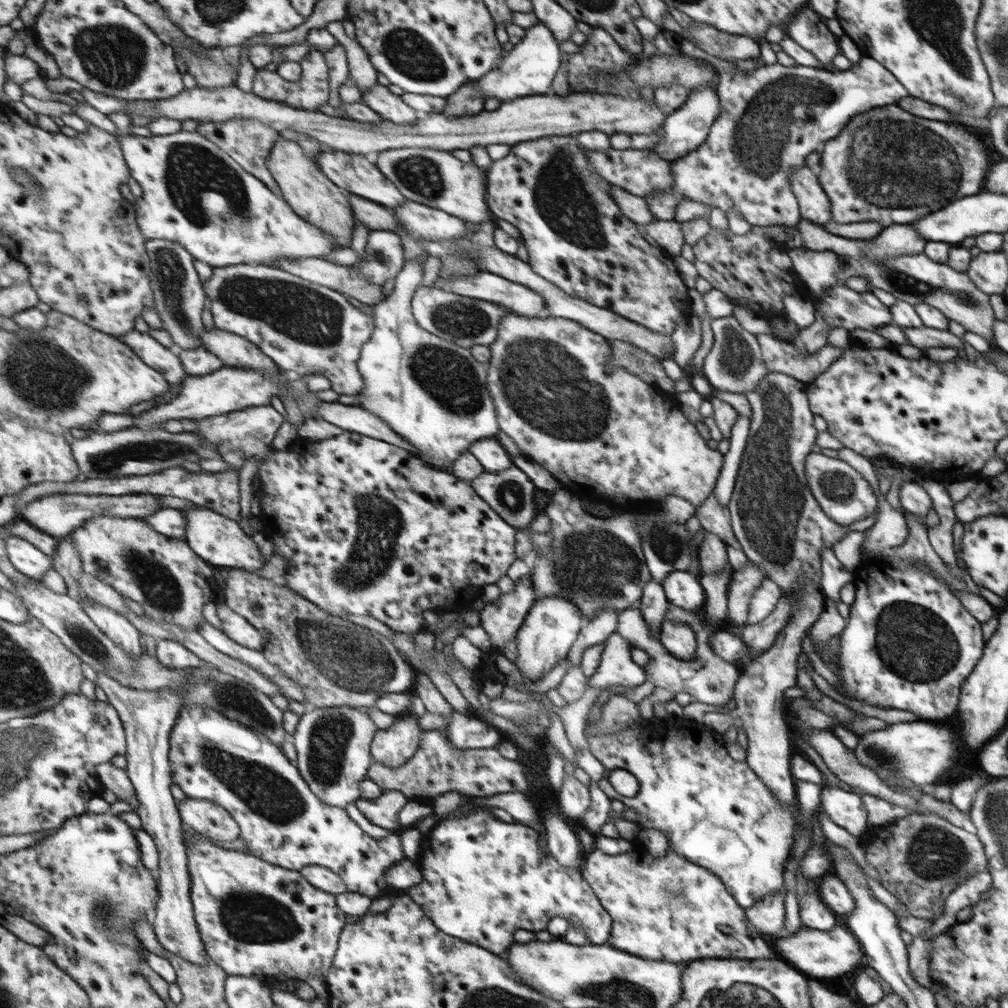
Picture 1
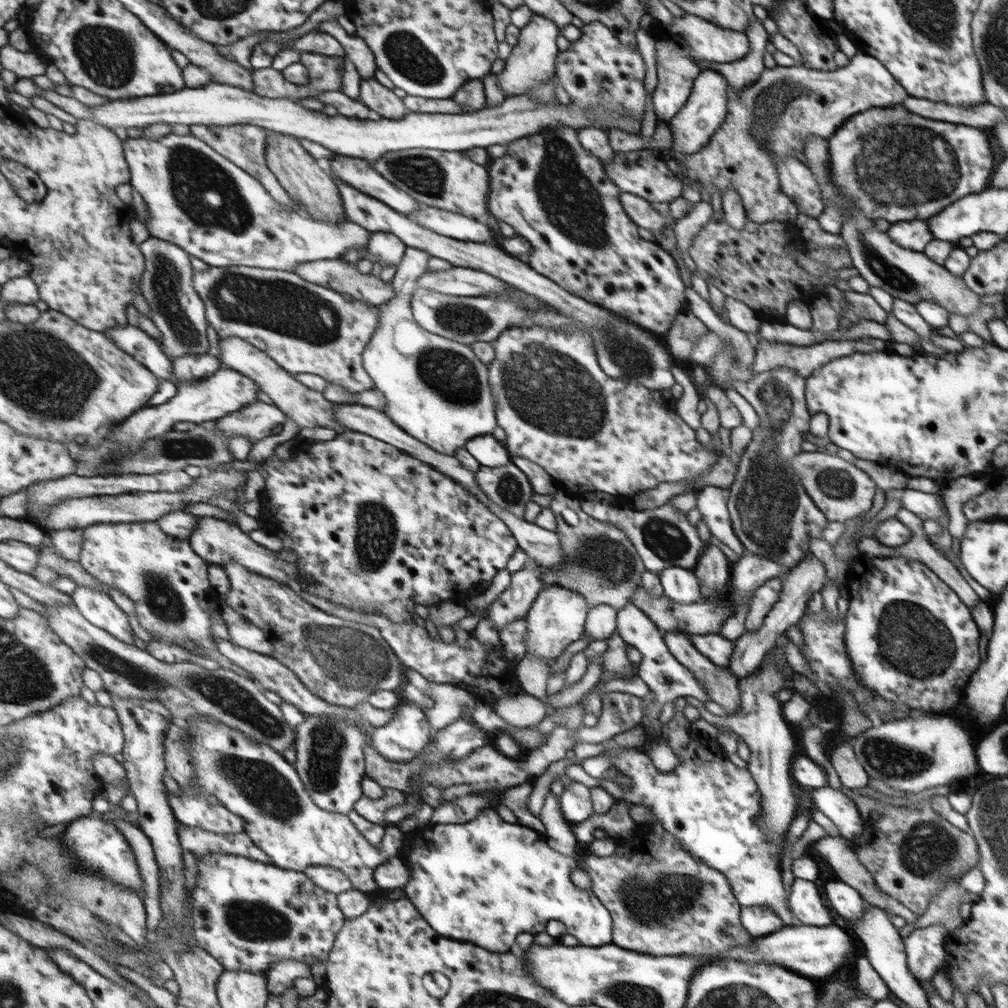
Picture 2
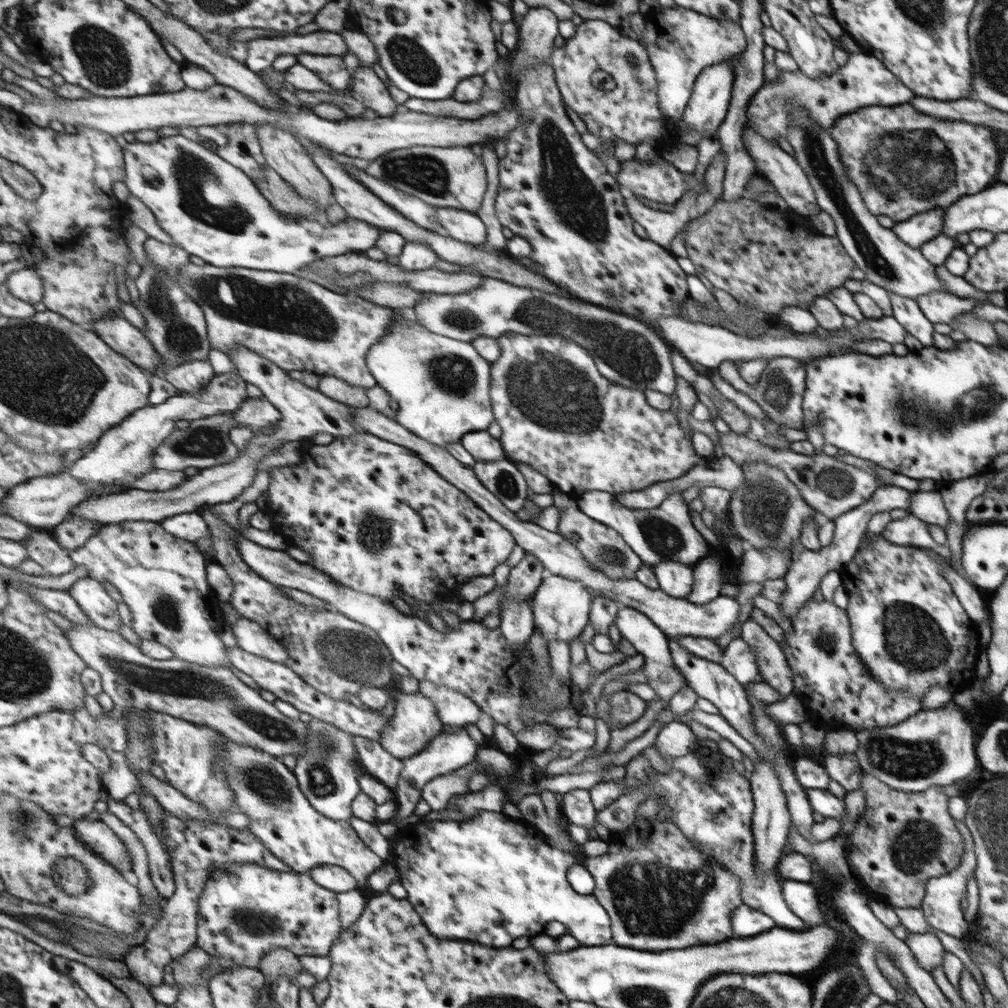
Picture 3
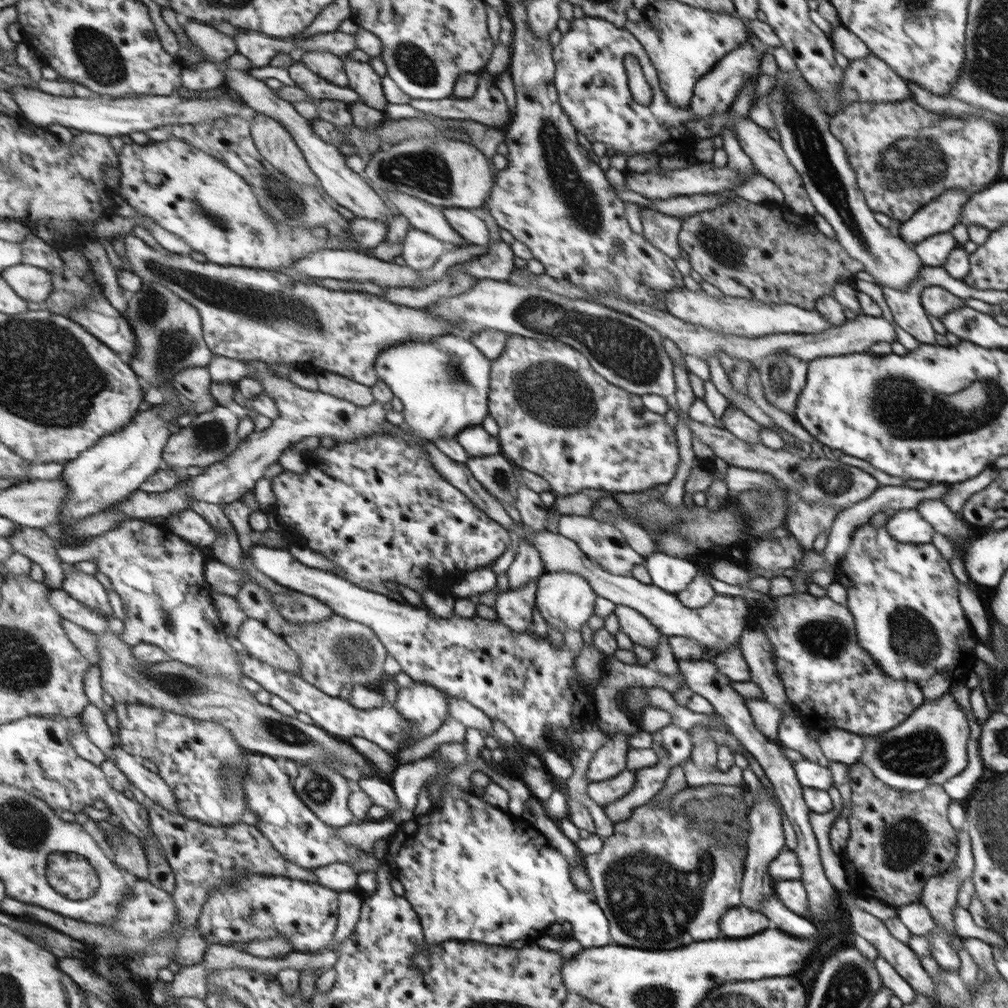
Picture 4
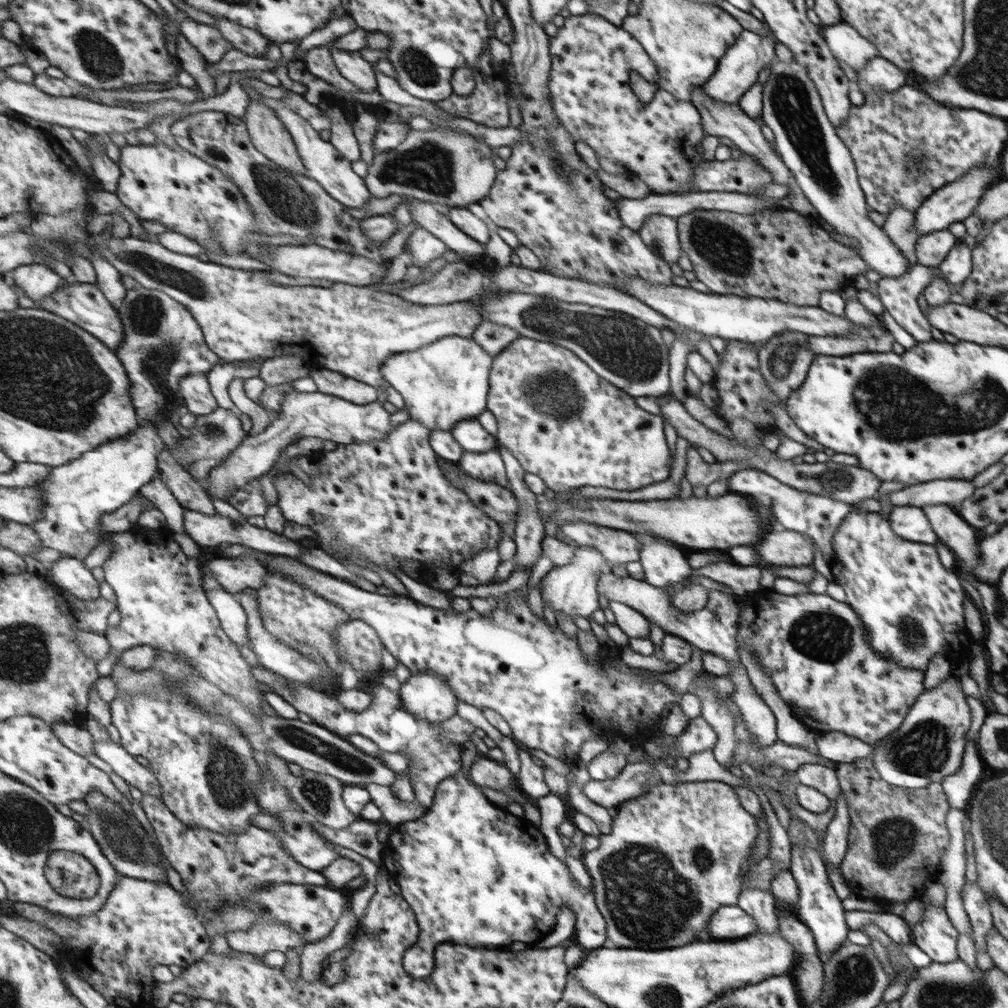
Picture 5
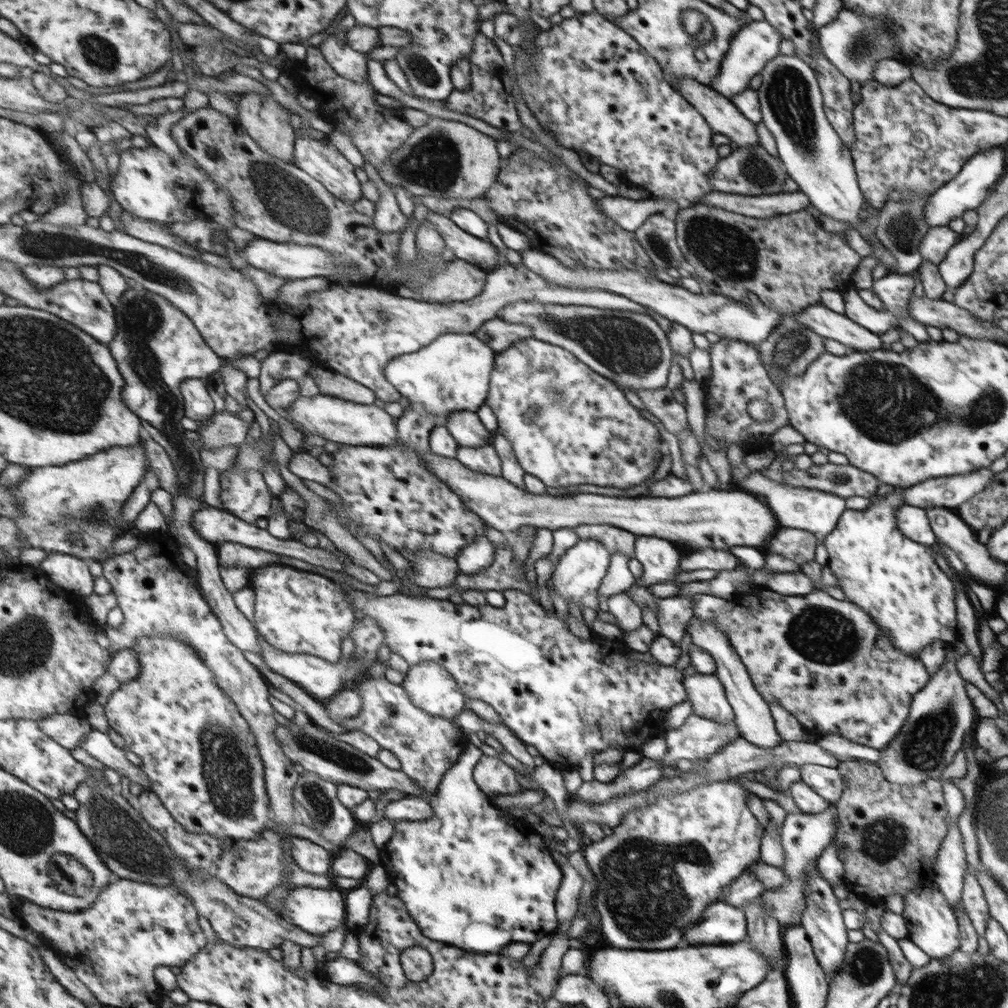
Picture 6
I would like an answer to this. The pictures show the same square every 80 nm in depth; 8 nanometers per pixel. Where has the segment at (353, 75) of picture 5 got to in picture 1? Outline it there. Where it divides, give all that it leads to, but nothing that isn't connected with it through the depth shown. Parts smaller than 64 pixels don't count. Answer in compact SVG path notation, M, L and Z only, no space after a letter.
M377 84L373 89L369 89L362 97L366 105L369 105L384 119L391 122L415 124L417 120L420 120L419 116L417 116L417 114L420 114L418 110L409 106L402 96L393 94L389 88L381 86L381 84Z

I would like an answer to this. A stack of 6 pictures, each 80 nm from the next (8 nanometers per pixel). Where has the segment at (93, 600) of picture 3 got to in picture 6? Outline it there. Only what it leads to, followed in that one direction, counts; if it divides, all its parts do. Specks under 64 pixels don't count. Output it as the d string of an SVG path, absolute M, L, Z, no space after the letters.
M51 552L40 568L59 586L85 597L95 592L95 577L89 572L88 563L69 554Z

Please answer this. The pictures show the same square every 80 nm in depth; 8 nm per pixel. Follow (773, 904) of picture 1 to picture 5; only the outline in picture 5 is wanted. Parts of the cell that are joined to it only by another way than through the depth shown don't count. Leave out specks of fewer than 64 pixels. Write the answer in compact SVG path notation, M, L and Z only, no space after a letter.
M736 905L721 906L707 922L707 940L734 941L755 933L757 924Z

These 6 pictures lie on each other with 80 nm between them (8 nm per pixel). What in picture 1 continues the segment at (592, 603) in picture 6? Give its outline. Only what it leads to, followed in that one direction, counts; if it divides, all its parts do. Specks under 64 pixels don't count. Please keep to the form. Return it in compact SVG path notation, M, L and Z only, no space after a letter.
M550 596L537 600L526 616L524 625L518 630L519 656L516 666L521 672L521 676L528 678L533 683L545 678L561 658L566 658L566 654L584 622L579 607L571 599Z

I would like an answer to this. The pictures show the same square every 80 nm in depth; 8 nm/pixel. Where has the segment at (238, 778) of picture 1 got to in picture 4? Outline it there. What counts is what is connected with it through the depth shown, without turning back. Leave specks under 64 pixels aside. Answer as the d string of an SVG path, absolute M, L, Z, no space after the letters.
M254 751L245 753L244 757L248 762L243 781L248 810L260 818L258 829L289 862L313 870L337 862L351 863L359 875L380 867L380 859L375 854L343 841L335 833L336 826L325 822L308 806L291 785L291 775L275 758Z

